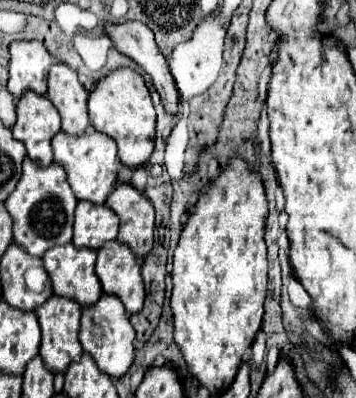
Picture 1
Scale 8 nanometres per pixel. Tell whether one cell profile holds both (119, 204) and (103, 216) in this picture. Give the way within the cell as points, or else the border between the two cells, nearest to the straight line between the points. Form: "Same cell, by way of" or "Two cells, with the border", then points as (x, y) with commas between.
Two cells, with the border (105, 204), (120, 219), (120, 227), (117, 239)

